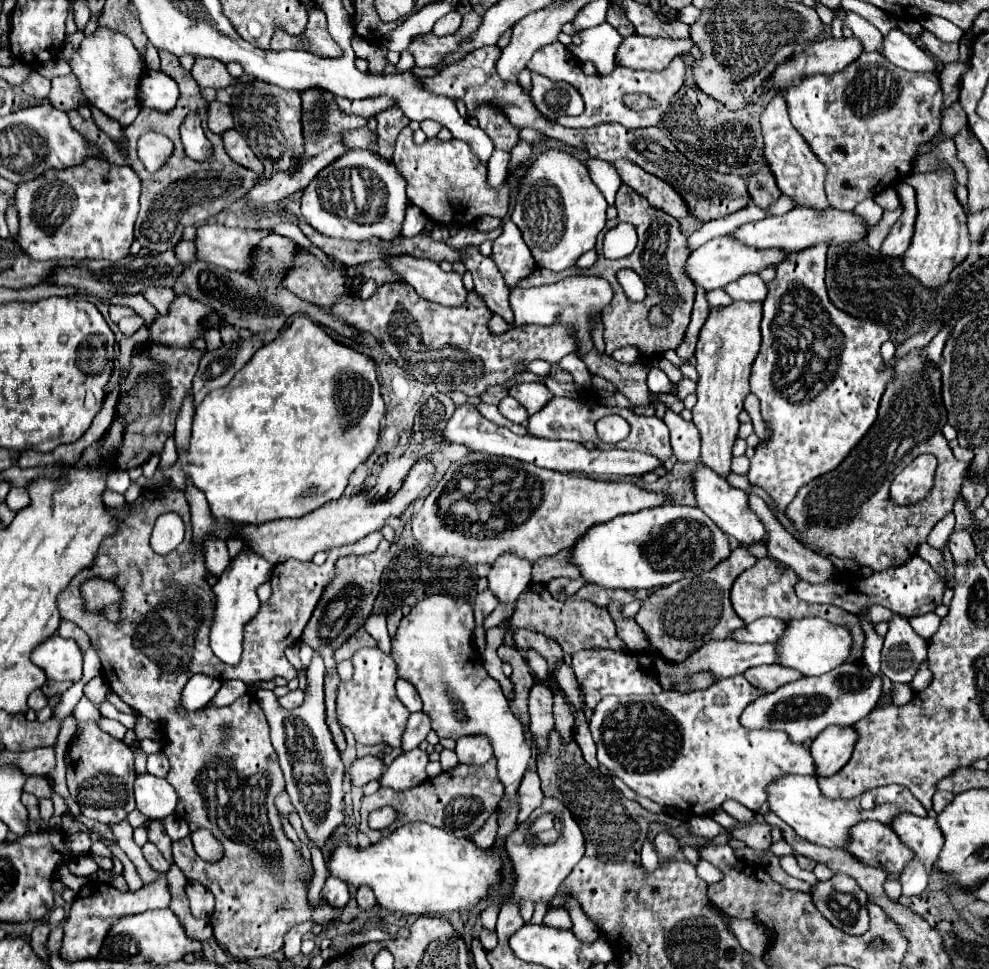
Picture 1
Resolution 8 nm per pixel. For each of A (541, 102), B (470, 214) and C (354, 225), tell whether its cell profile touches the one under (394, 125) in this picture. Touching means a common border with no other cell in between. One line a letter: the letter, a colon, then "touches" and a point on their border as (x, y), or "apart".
A: apart
B: touches (396, 140)
C: touches (384, 156)

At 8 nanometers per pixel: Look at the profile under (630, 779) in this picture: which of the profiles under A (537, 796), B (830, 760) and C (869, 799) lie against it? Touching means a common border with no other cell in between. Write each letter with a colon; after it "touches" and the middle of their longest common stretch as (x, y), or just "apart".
A: apart
B: touches (814, 761)
C: touches (783, 778)

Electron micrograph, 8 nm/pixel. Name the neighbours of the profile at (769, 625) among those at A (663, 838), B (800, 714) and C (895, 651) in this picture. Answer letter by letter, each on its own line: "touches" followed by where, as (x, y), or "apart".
A: apart
B: apart
C: apart

